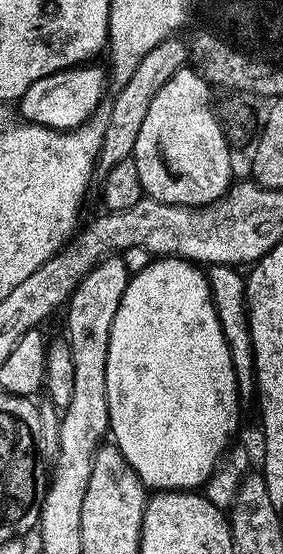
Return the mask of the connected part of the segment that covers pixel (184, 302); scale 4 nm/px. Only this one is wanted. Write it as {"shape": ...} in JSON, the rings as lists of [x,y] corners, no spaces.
{"shape":[[[161,256],[153,259],[152,263],[129,279],[126,294],[122,294],[122,302],[118,302],[118,314],[114,314],[114,326],[110,326],[110,346],[106,358],[106,402],[111,439],[126,458],[126,462],[130,462],[134,474],[138,474],[145,489],[158,492],[190,492],[203,489],[212,472],[216,471],[216,465],[233,443],[232,435],[240,424],[242,407],[240,392],[236,389],[236,375],[230,350],[222,334],[222,326],[218,322],[212,291],[203,267],[193,264],[190,260],[182,260],[179,256]]]}

